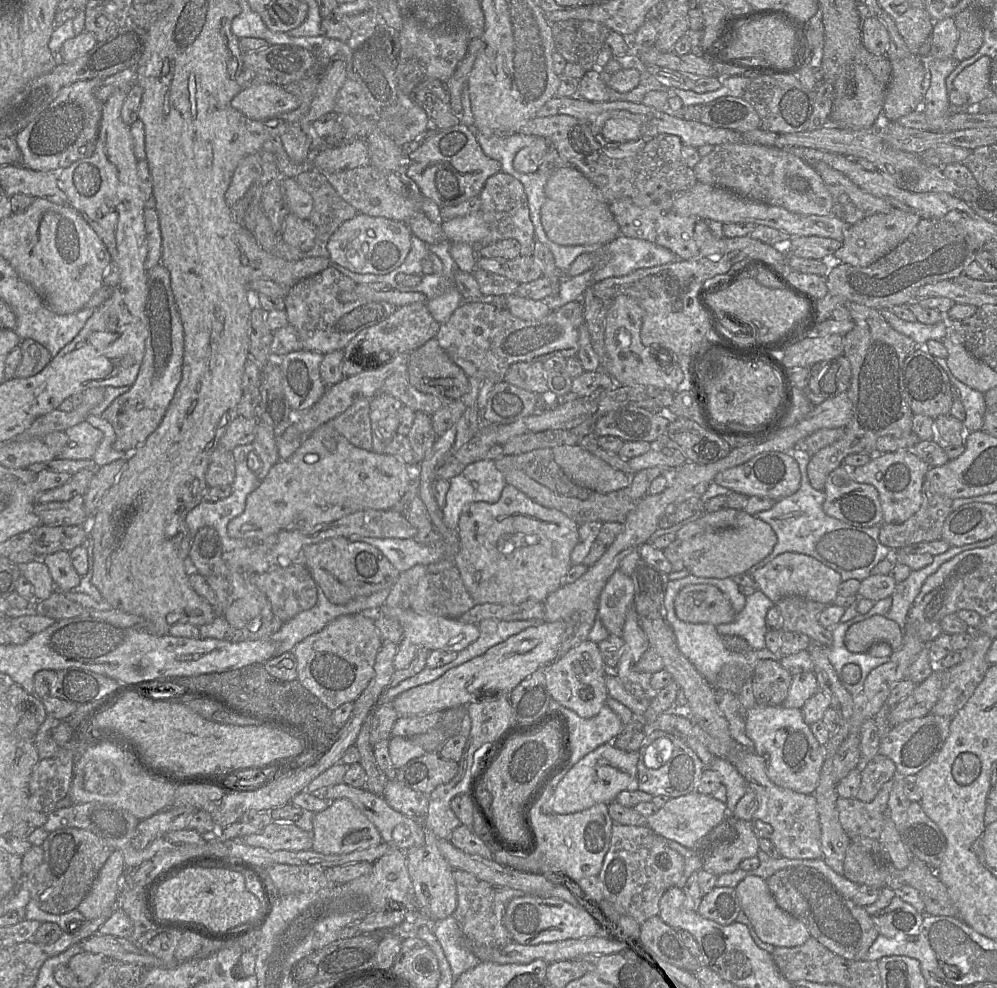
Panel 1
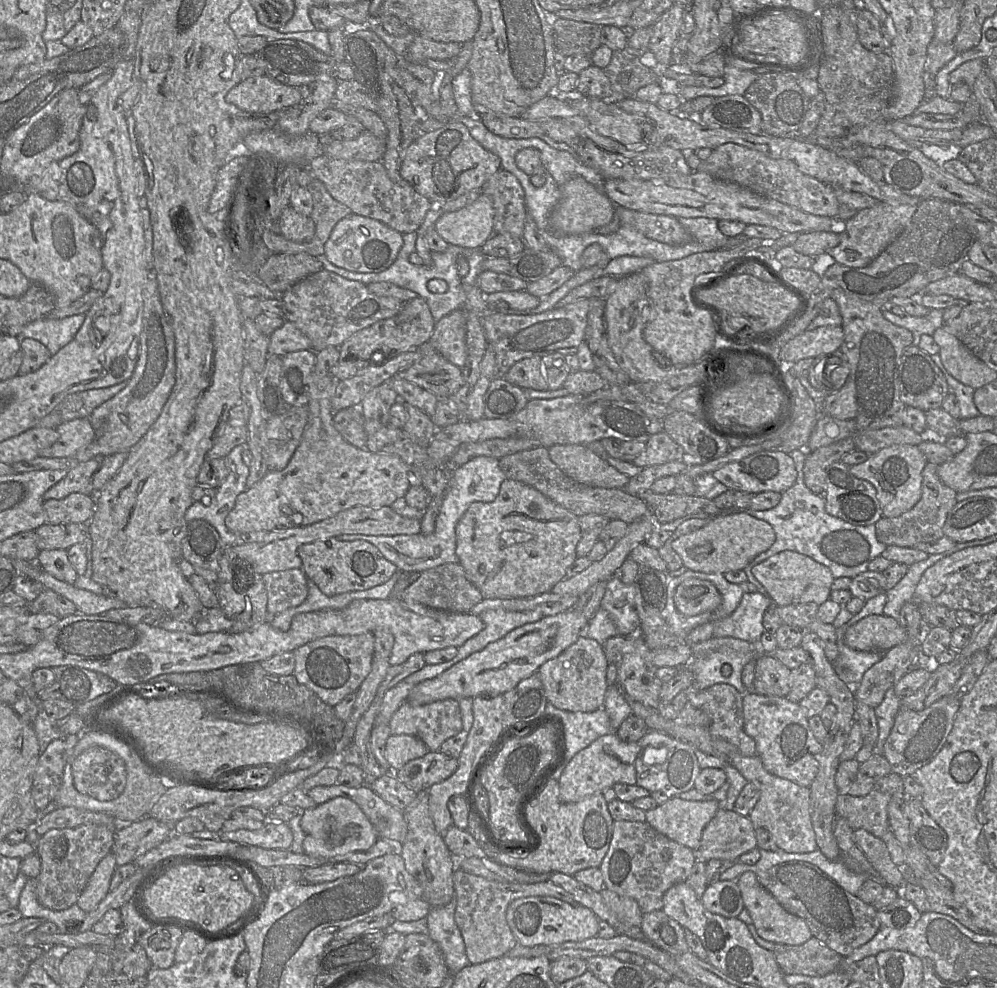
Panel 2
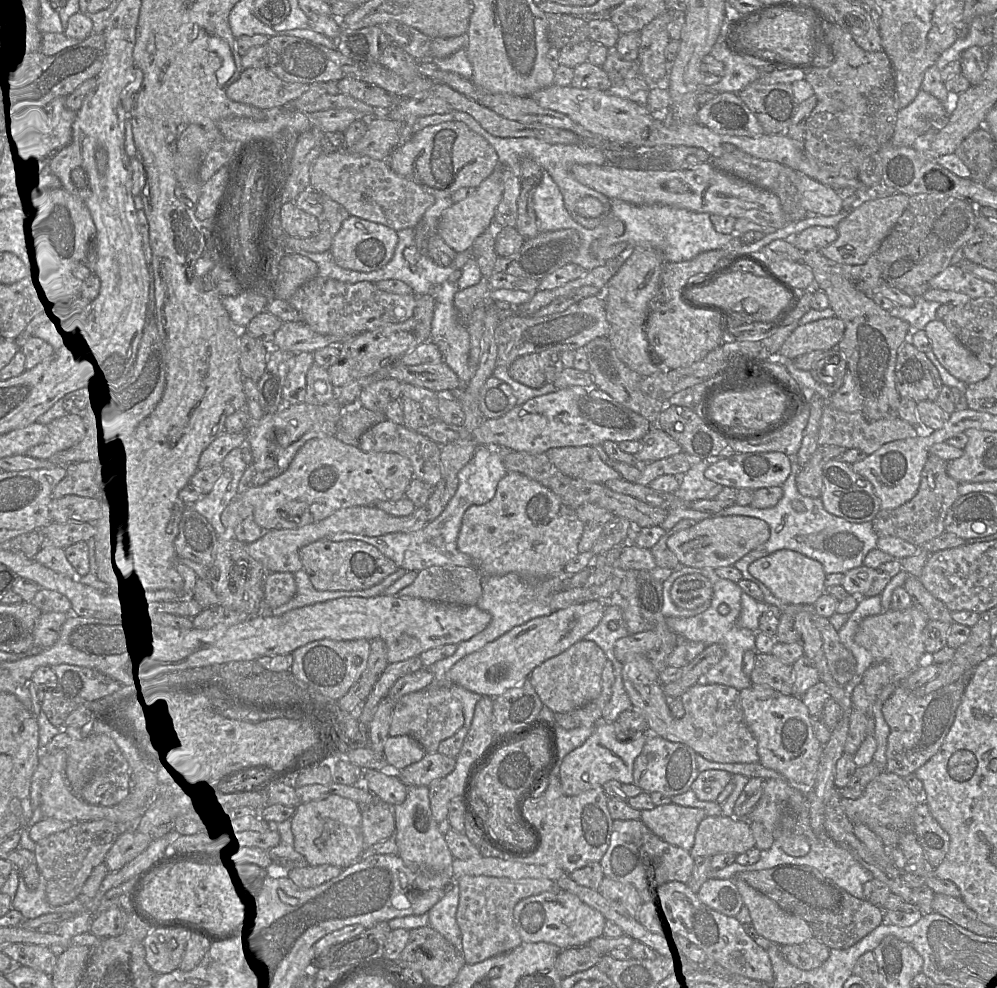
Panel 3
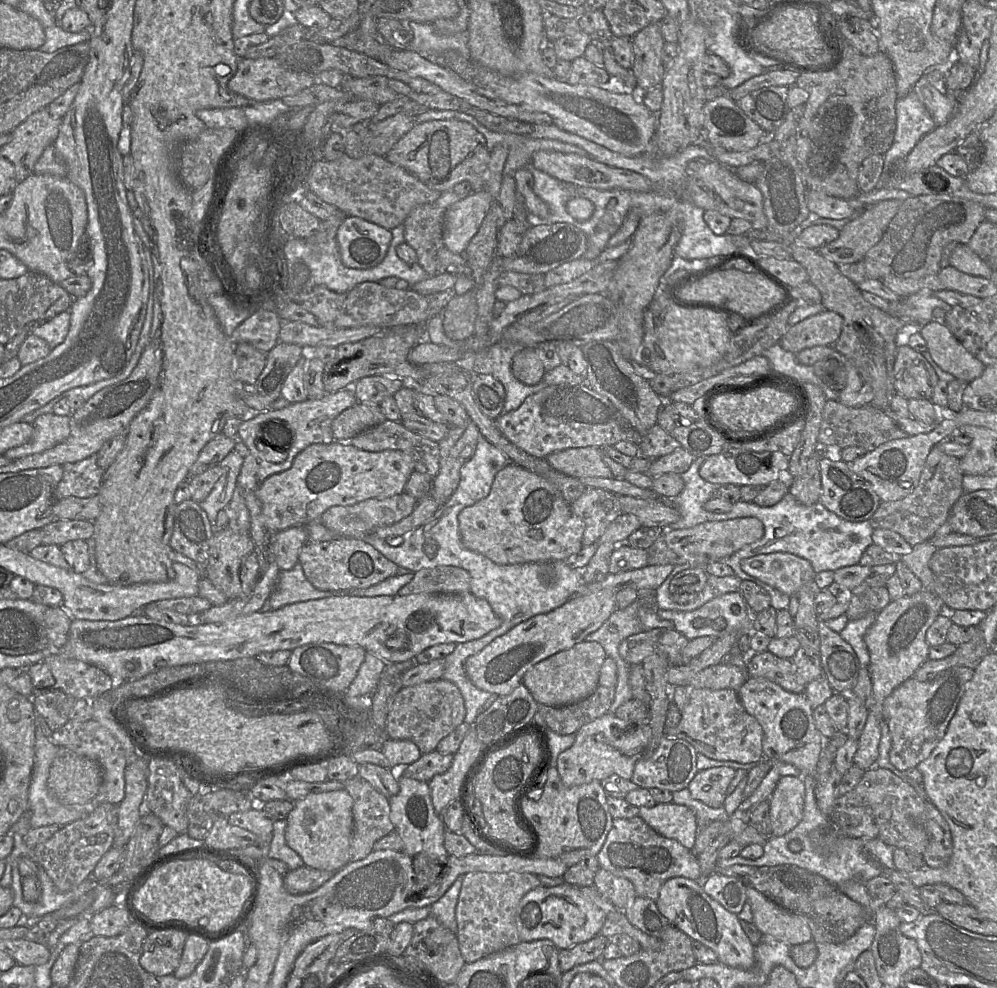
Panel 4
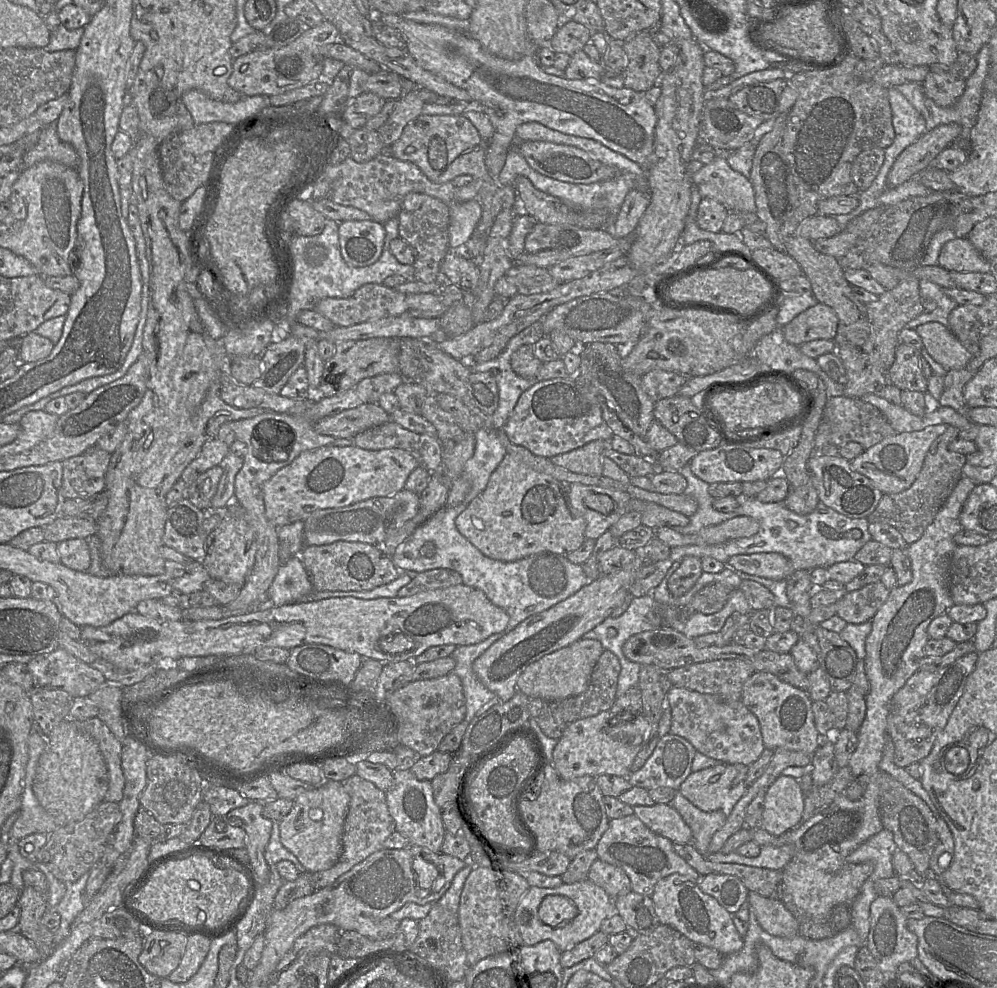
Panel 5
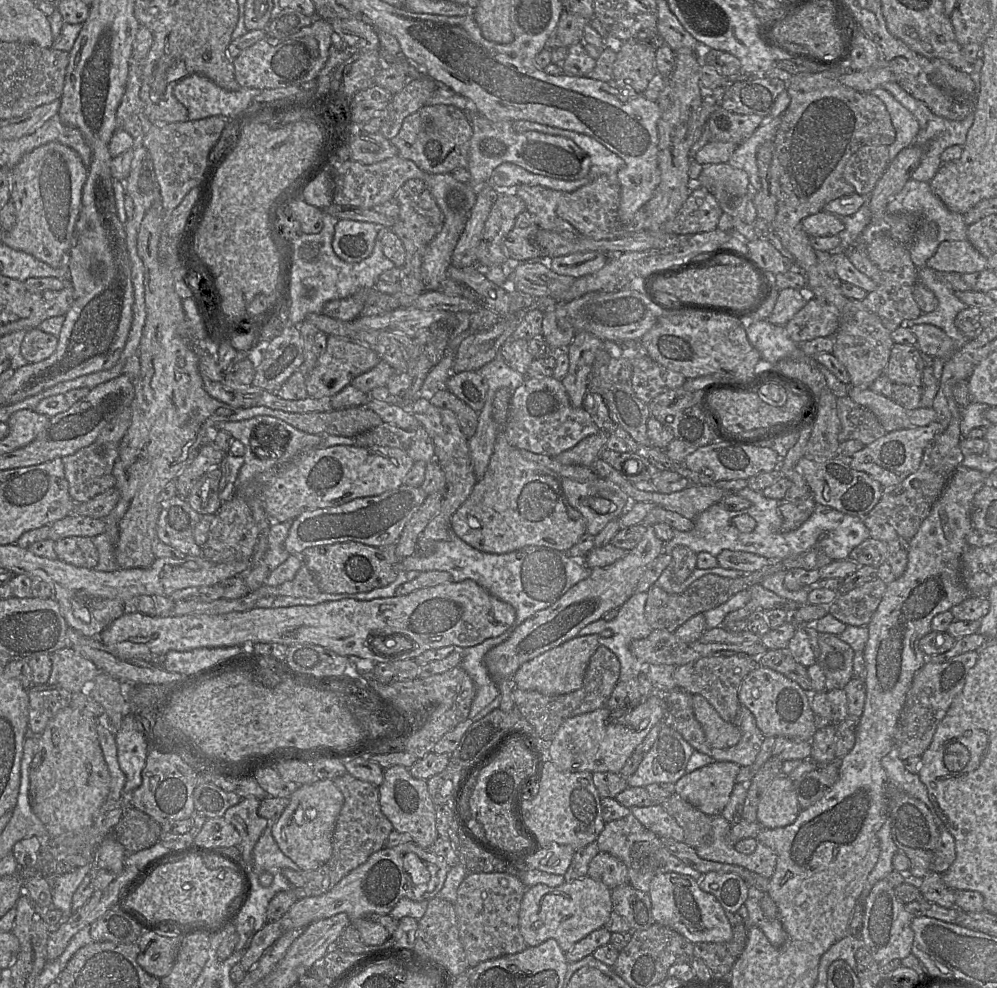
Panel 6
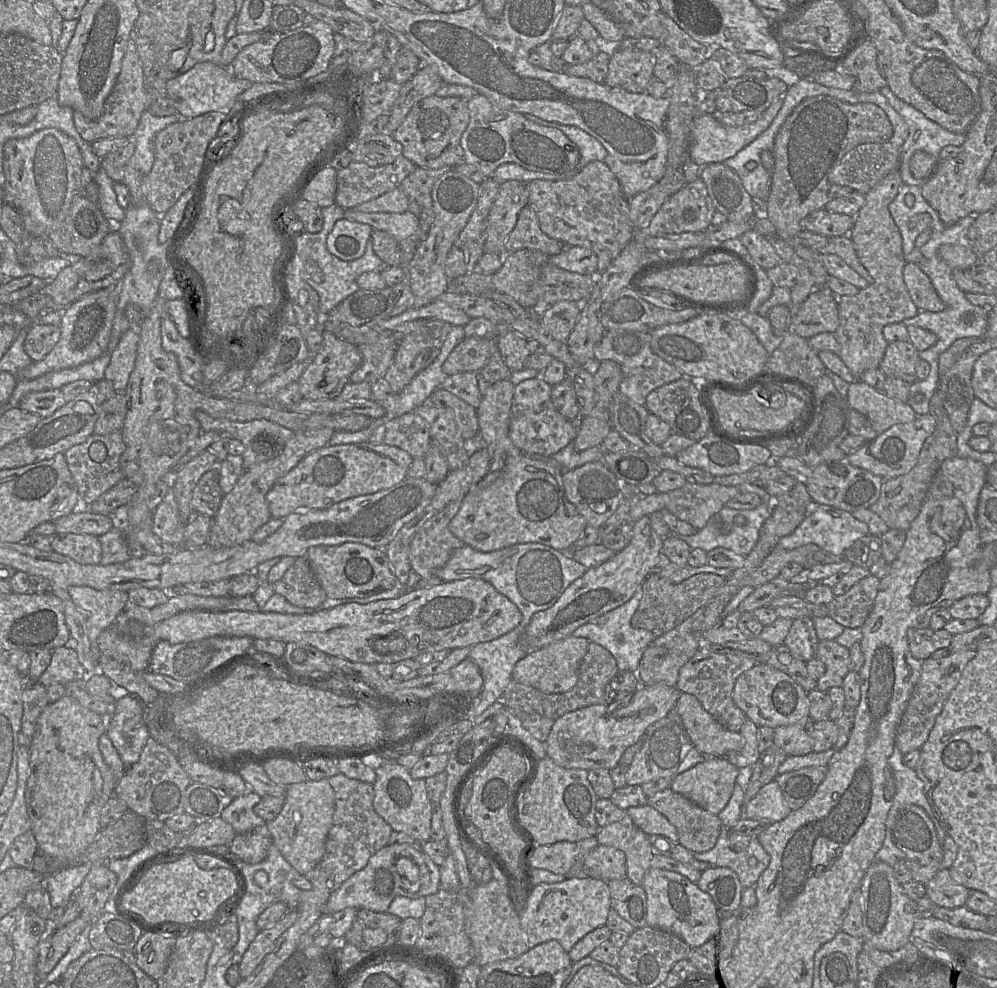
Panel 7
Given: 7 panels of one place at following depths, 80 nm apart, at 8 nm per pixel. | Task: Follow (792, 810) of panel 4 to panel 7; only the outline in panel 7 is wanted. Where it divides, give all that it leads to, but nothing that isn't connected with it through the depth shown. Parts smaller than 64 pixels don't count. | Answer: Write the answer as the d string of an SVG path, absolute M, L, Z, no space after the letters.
M774 780L764 785L746 804L745 817L772 824L786 818L791 811L783 799L778 783Z

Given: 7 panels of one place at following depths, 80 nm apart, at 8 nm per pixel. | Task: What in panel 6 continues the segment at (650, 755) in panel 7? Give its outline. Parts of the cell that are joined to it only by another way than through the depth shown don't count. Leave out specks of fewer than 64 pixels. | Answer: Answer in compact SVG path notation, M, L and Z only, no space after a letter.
M662 722L658 739L645 754L636 772L627 779L629 787L644 787L653 783L676 783L686 773L702 768L714 759L695 750L672 726Z

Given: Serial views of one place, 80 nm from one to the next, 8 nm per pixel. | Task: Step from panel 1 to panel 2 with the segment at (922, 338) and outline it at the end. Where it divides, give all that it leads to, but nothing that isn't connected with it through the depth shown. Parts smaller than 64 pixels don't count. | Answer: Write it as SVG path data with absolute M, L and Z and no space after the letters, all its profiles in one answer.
M930 309L929 313L925 316L922 317L916 317L916 316L911 316L911 315L906 315L906 316L898 316L888 310L882 310L884 317L893 323L894 325L903 327L908 329L912 334L914 338L914 345L918 344L919 338L924 335L933 335L933 333L938 329L943 327L943 310L939 309Z

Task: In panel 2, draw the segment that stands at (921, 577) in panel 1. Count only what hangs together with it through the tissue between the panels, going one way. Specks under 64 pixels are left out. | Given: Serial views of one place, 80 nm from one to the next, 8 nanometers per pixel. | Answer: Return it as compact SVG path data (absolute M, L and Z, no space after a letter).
M956 543L943 553L931 554L927 559L908 566L905 576L893 588L886 591L887 601L883 614L899 621L903 605L912 600L916 586L926 569L945 556L964 548L965 543Z

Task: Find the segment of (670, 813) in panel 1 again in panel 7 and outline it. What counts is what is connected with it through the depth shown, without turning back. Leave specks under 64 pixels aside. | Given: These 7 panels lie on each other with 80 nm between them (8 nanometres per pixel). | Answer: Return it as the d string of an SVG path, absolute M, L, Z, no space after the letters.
M653 806L630 807L626 810L634 824L646 834L663 835L672 842L678 843L679 834L676 827Z

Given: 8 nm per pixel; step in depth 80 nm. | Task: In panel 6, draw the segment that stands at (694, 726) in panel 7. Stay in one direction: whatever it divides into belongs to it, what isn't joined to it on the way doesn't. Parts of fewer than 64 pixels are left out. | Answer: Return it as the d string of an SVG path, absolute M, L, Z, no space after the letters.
M700 694L692 695L692 705L696 719L701 724L707 742L714 748L728 748L741 739L739 728L724 721L715 708Z

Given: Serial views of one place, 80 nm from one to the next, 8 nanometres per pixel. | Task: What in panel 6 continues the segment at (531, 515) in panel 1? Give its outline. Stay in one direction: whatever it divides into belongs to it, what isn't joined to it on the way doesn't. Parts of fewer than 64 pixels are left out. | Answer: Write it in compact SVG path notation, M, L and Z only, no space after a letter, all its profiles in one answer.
M503 387L493 396L492 417L500 428L494 451L484 476L476 482L469 497L453 514L451 529L465 543L486 553L504 554L526 546L543 546L568 552L587 533L586 521L567 500L562 477L543 465L525 459L519 449L508 442L503 428L509 417L512 394L510 389Z

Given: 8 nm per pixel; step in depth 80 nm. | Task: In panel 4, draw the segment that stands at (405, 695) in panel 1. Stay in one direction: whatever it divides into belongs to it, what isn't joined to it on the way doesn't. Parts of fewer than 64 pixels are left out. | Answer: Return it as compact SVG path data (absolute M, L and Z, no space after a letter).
M603 589L586 595L575 595L560 607L519 623L466 659L464 670L467 677L477 688L491 694L511 694L534 665L584 641L587 635L598 630L616 609L616 591Z

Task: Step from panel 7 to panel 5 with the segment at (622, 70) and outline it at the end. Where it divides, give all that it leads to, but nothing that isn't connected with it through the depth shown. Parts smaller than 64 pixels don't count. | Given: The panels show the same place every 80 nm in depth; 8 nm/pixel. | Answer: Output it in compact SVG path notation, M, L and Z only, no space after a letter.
M648 30L640 31L622 43L623 49L627 55L627 66L621 73L624 87L644 93L655 86L663 74L659 66L661 48L652 40Z

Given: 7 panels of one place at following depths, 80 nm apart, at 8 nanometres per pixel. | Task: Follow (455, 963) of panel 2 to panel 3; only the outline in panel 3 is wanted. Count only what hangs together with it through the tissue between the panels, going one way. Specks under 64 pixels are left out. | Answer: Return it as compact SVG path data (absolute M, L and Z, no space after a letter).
M452 883L445 895L429 910L428 915L430 926L463 954L462 933L456 919L459 900L459 885Z

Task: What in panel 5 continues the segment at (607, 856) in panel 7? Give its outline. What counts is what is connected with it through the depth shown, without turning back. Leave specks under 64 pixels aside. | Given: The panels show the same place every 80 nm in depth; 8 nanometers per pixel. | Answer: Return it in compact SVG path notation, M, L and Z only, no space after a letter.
M599 858L593 862L588 878L602 887L613 900L632 891L628 875L621 868Z

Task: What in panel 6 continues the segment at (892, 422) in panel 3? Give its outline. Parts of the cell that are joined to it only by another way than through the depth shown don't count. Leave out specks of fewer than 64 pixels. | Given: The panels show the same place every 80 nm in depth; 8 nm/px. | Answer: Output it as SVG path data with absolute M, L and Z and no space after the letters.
M848 395L837 398L837 414L841 423L839 443L858 440L866 446L887 433L870 409L857 404Z

